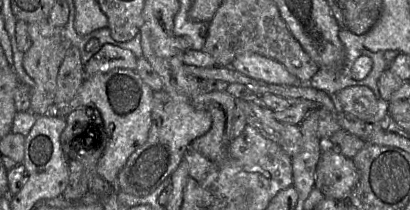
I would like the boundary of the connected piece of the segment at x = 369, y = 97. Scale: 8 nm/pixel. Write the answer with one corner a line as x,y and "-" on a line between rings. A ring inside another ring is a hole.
366,86
348,87
330,96
342,111
362,120
375,122
388,114
389,102
377,98
373,91

